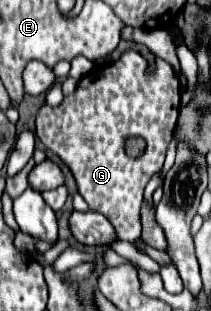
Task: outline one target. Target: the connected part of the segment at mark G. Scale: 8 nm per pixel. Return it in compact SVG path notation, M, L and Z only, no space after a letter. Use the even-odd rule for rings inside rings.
M125 51L115 63L99 65L89 71L79 83L77 89L67 95L61 105L51 107L43 105L37 115L37 137L41 143L51 149L65 165L71 169L79 195L87 201L91 211L103 213L109 223L115 227L117 241L133 243L141 235L141 221L139 221L139 207L143 201L143 189L147 181L163 167L167 143L175 131L177 115L179 115L179 97L181 97L181 83L177 73L169 63L161 57L155 59L155 67L149 69L149 63L137 51ZM129 137L143 137L147 141L147 149L143 157L131 159L125 155L125 141Z

